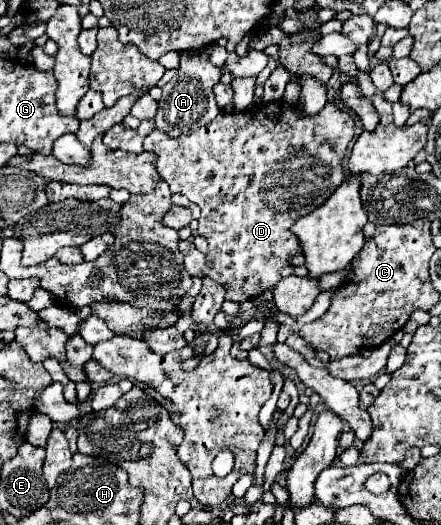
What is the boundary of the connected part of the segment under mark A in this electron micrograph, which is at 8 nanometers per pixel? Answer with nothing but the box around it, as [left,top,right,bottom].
[154,51,220,135]

